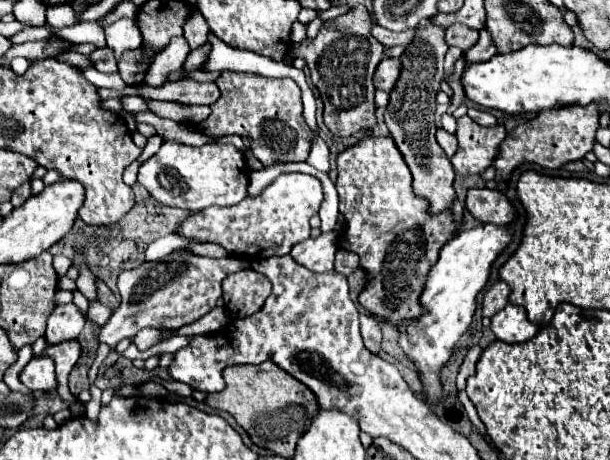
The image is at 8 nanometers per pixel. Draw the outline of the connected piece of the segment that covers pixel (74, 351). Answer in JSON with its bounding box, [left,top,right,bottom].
[44,339,80,407]

